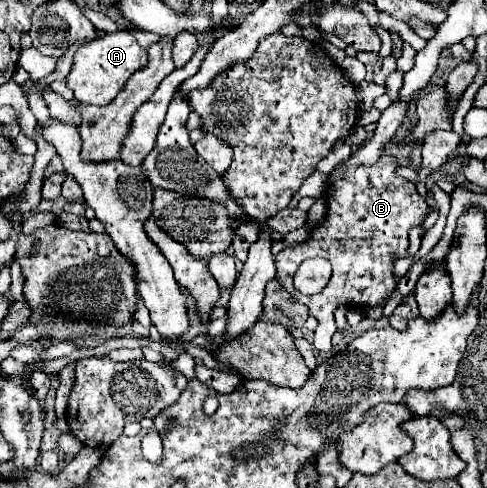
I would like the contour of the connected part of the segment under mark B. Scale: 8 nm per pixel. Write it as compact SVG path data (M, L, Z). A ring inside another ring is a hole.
M383 153L381 159L373 165L373 167L357 167L353 171L345 171L343 175L329 175L327 179L327 193L325 193L325 203L327 203L327 217L325 221L313 229L311 239L303 245L293 245L293 247L285 247L277 259L277 281L303 305L309 307L311 317L315 317L319 321L319 327L315 331L315 339L313 339L313 347L315 351L319 351L317 355L321 357L329 357L331 355L331 335L337 331L337 327L333 325L333 311L337 309L339 303L345 305L359 305L359 307L373 307L377 303L383 303L387 299L391 299L391 295L397 291L397 281L393 279L393 255L397 259L407 255L407 247L409 247L409 239L407 233L415 223L421 223L425 213L429 211L427 201L417 193L417 187L399 177L397 175L397 159L389 153ZM309 257L325 257L331 261L333 265L333 275L329 285L319 293L319 295L301 295L297 293L297 289L293 287L293 275L297 271L297 259L309 259Z

